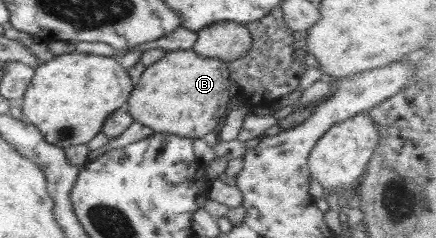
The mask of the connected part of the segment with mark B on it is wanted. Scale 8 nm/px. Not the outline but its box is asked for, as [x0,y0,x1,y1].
[125,49,231,138]

